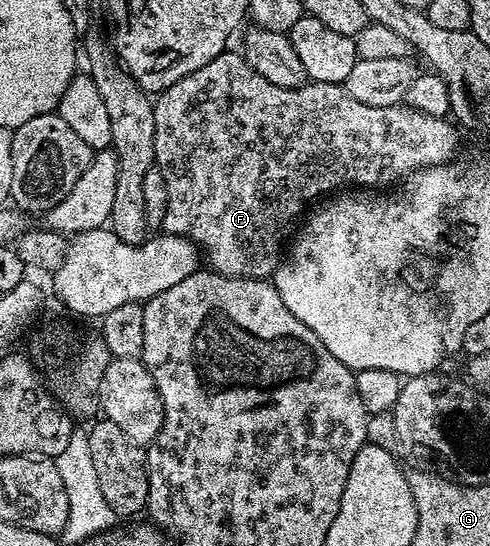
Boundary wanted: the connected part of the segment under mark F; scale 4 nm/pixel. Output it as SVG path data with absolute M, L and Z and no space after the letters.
M233 50L221 52L219 56L212 58L212 62L208 62L208 66L200 66L200 70L188 74L180 82L157 93L154 100L154 117L156 118L154 162L161 168L164 182L168 186L168 210L164 214L162 228L172 236L190 237L204 253L205 259L206 256L210 259L209 267L221 276L247 276L249 280L273 277L274 271L284 259L286 231L298 215L301 217L307 211L306 202L324 193L327 195L345 188L378 188L393 185L422 168L449 163L455 159L460 142L459 129L445 117L418 112L406 104L392 107L367 106L364 102L352 98L343 85L336 83L310 80L300 87L290 89L276 86L254 72L246 57L238 52L234 53Z

